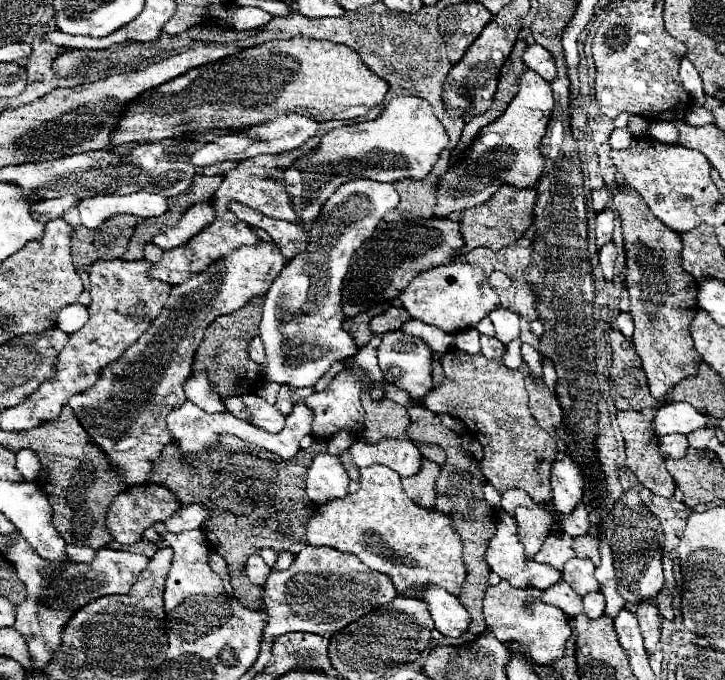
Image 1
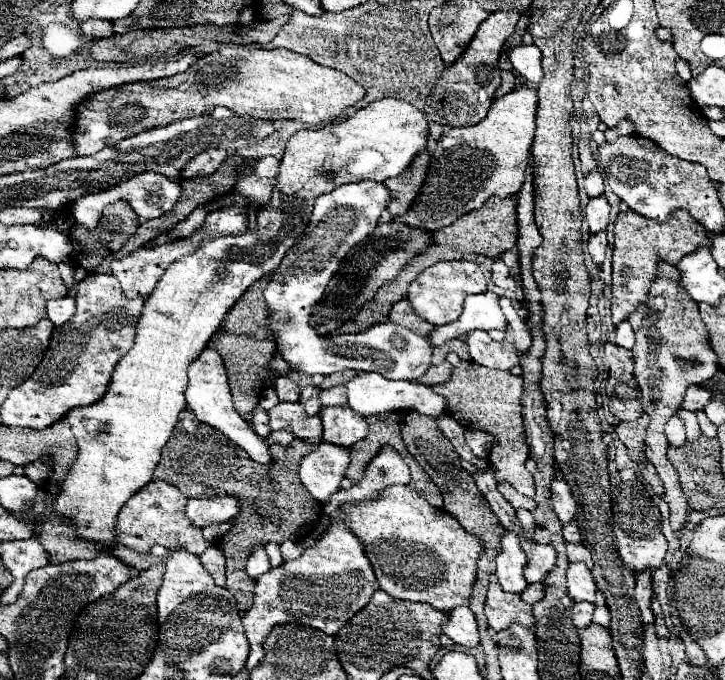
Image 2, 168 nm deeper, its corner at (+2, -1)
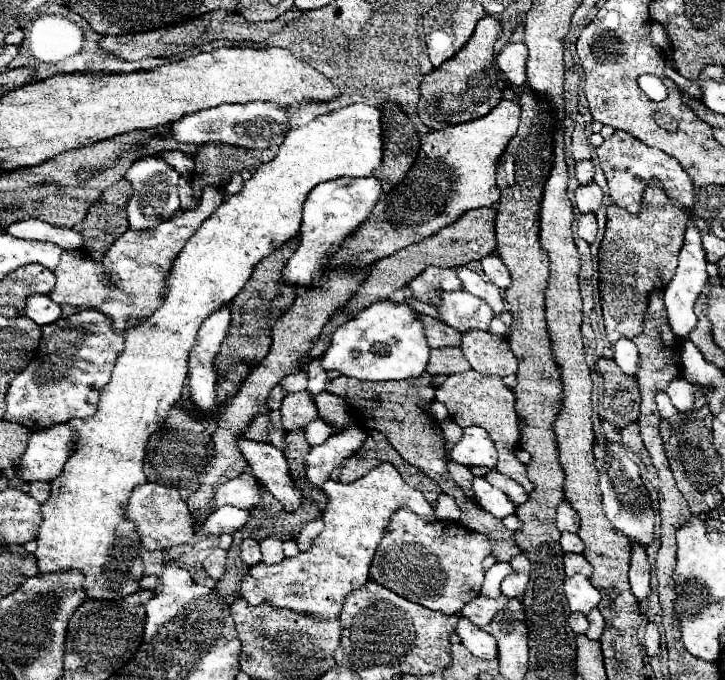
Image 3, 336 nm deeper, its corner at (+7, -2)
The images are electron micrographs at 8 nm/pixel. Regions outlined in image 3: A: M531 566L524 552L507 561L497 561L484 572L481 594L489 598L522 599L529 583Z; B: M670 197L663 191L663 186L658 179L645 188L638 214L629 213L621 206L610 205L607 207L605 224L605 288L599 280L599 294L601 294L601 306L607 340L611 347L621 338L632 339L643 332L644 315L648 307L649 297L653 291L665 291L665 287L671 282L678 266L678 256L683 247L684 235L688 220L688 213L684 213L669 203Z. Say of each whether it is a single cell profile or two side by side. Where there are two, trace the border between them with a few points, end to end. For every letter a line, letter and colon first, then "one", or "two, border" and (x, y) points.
A: two, border (510, 562), (511, 570), (500, 582), (499, 589), (502, 594)
B: one

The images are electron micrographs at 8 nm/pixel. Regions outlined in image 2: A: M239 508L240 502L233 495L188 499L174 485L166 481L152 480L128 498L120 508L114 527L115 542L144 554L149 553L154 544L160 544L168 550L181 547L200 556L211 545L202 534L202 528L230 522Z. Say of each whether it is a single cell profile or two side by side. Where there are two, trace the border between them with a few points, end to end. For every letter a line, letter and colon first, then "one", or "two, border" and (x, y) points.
A: two, border (188, 499), (184, 507), (184, 514), (201, 528)

